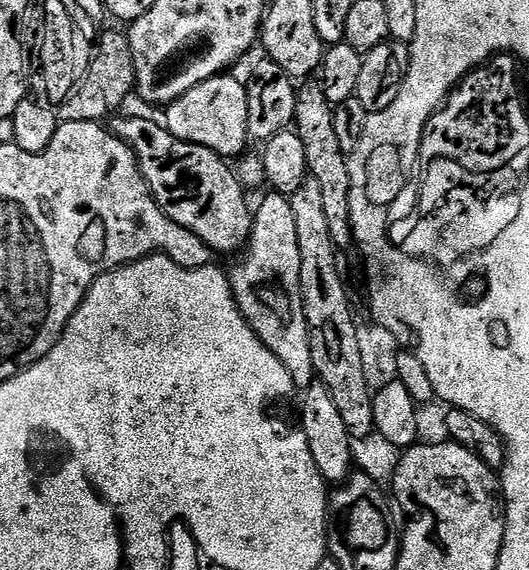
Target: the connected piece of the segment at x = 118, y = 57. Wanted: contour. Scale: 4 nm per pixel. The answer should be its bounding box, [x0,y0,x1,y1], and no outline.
[59,31,134,121]

